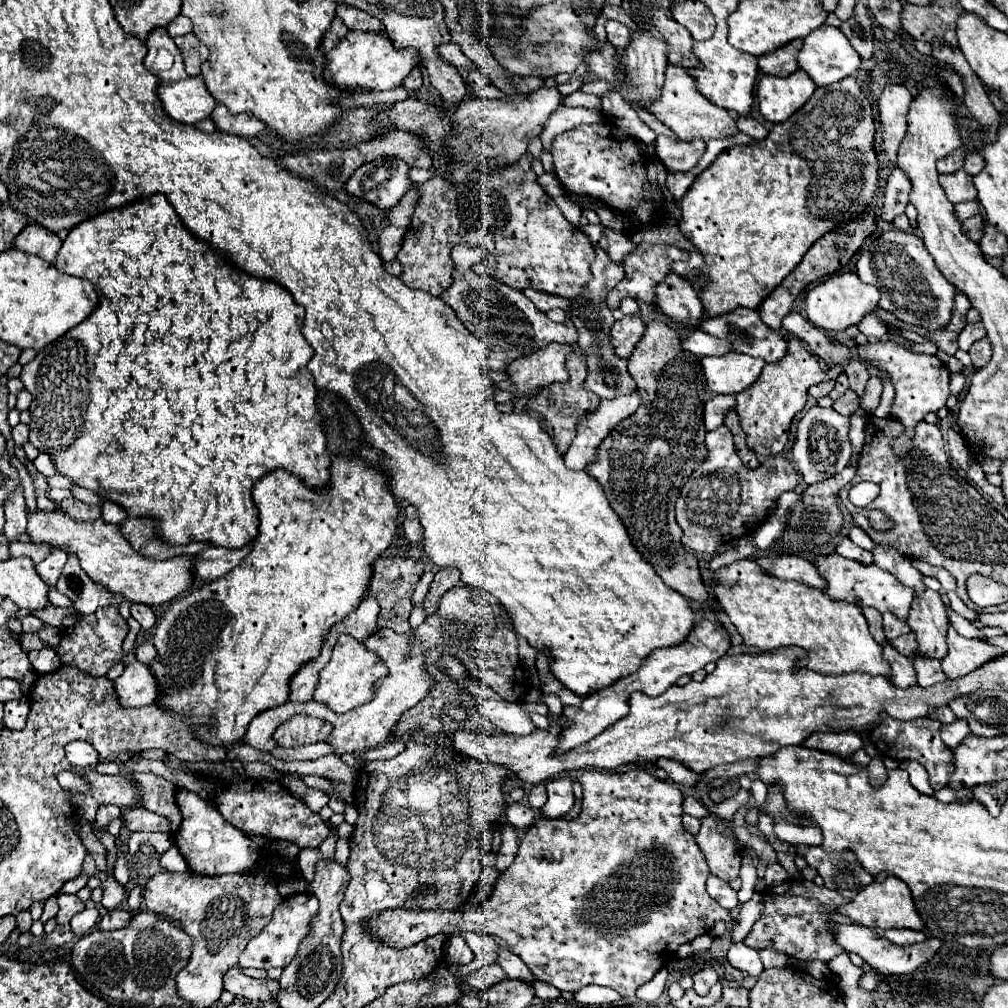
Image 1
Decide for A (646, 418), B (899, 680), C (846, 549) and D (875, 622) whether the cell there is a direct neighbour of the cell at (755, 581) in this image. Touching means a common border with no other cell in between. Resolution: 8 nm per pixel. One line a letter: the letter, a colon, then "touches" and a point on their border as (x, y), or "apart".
A: touches (711, 593)
B: touches (885, 661)
C: apart
D: touches (869, 629)

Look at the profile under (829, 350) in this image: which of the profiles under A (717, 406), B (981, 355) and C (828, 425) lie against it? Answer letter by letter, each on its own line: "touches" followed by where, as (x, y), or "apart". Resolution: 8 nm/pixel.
A: apart
B: apart
C: apart

